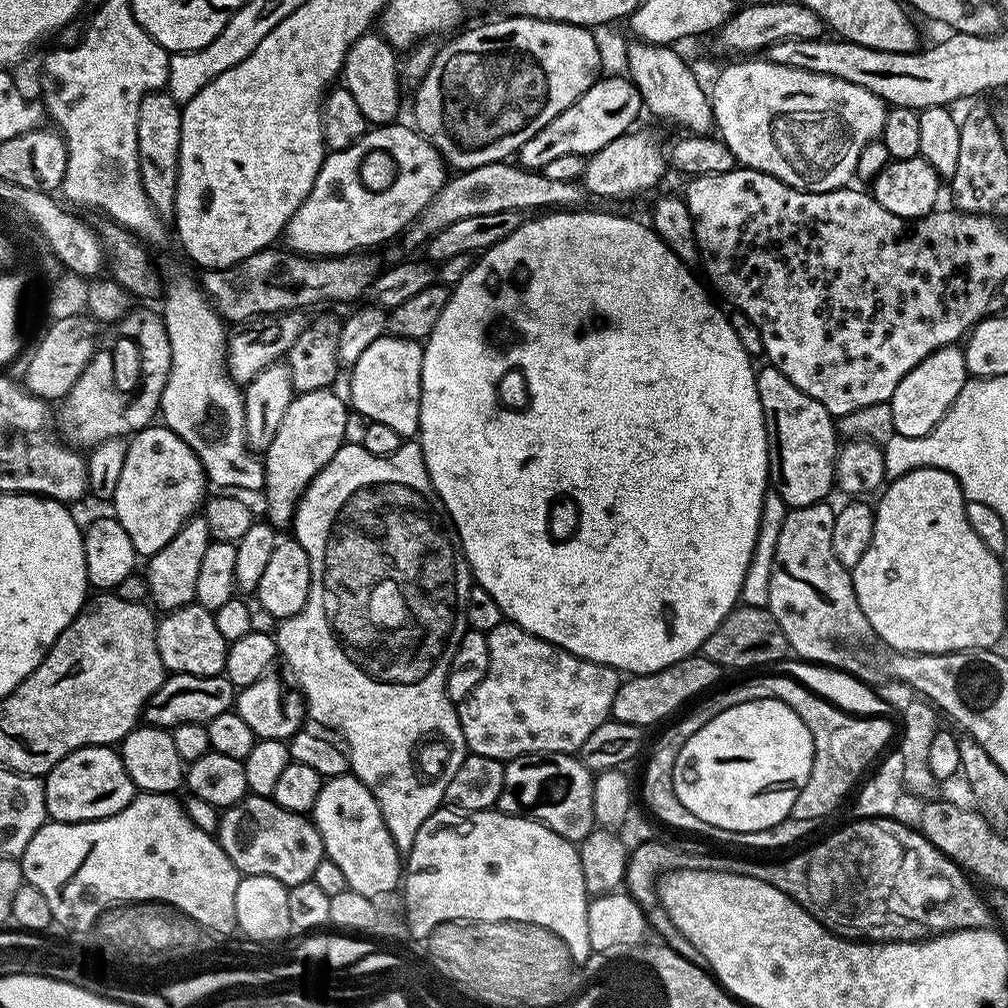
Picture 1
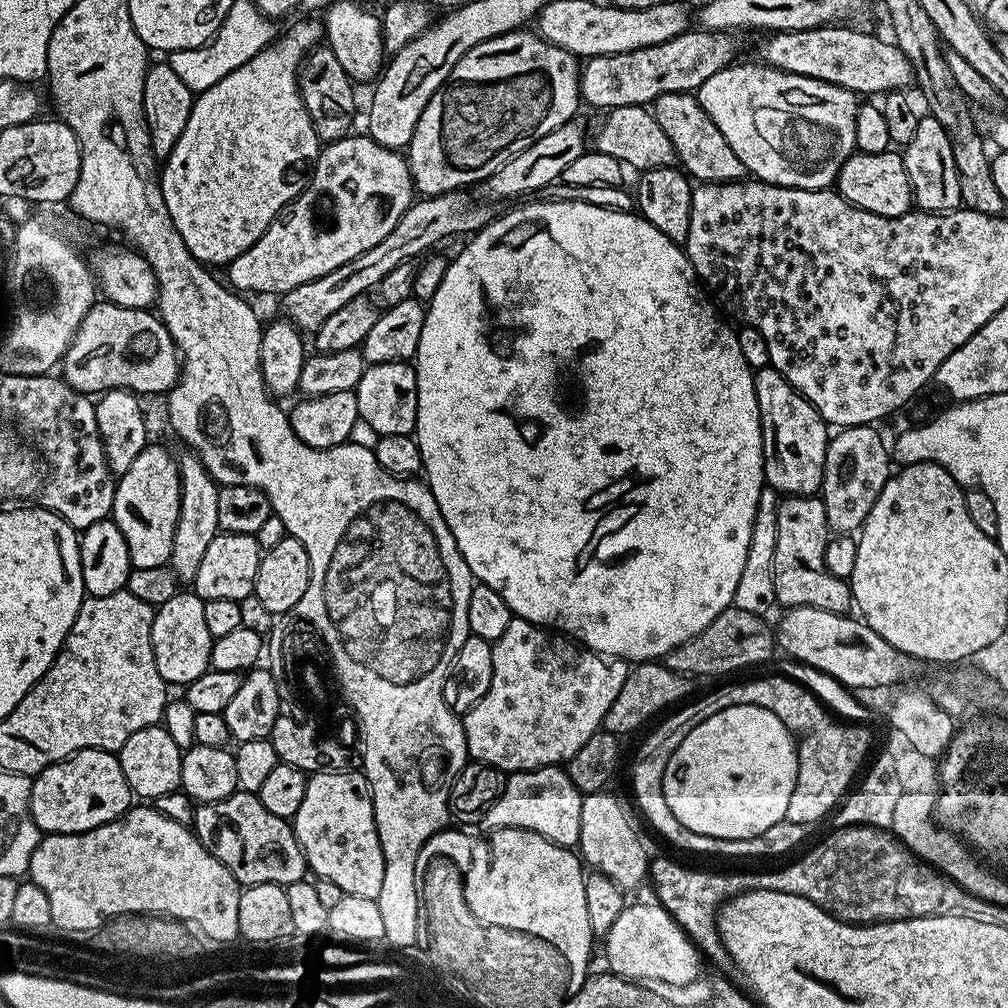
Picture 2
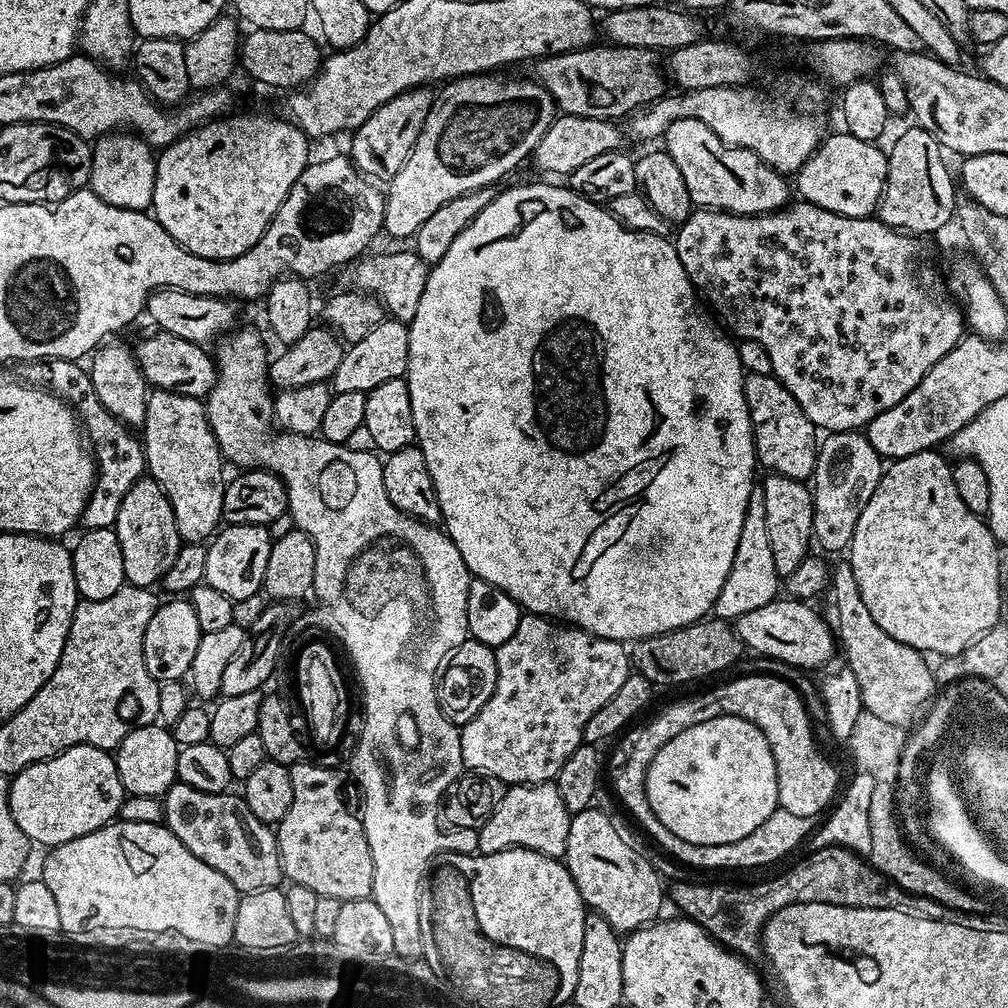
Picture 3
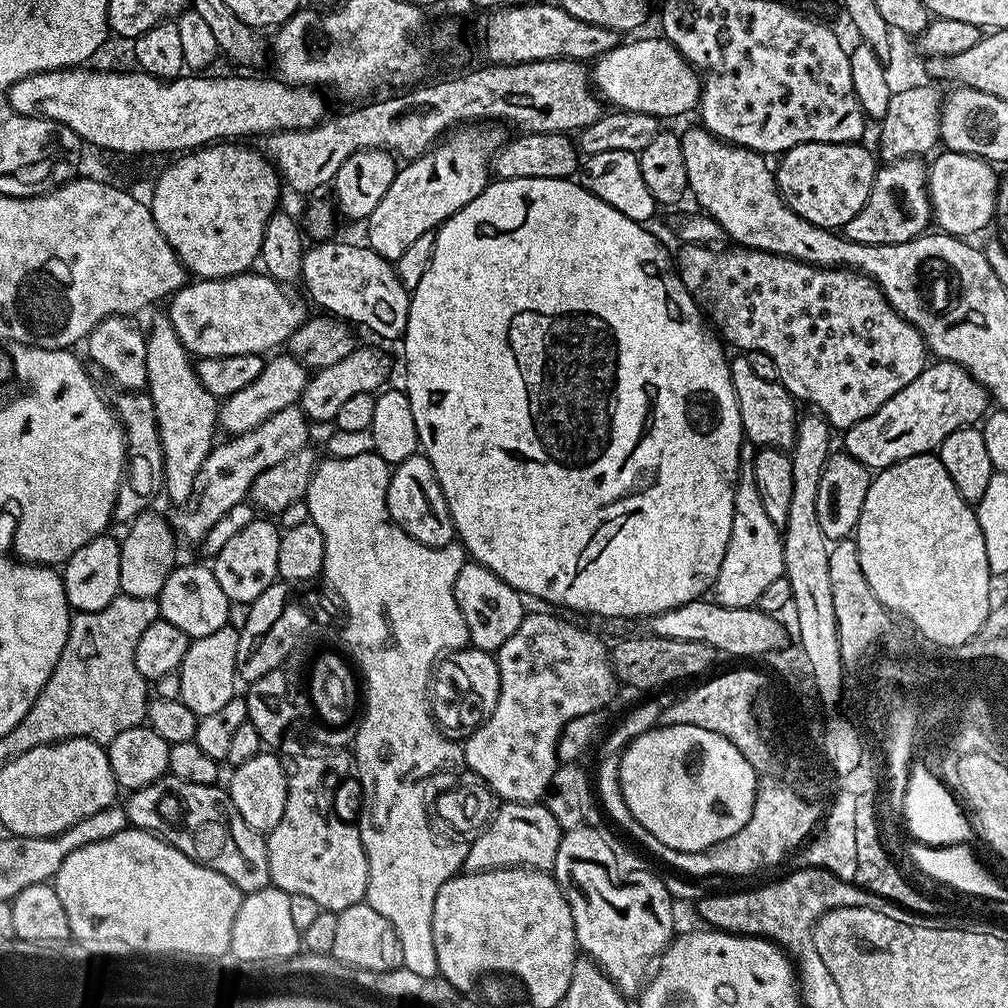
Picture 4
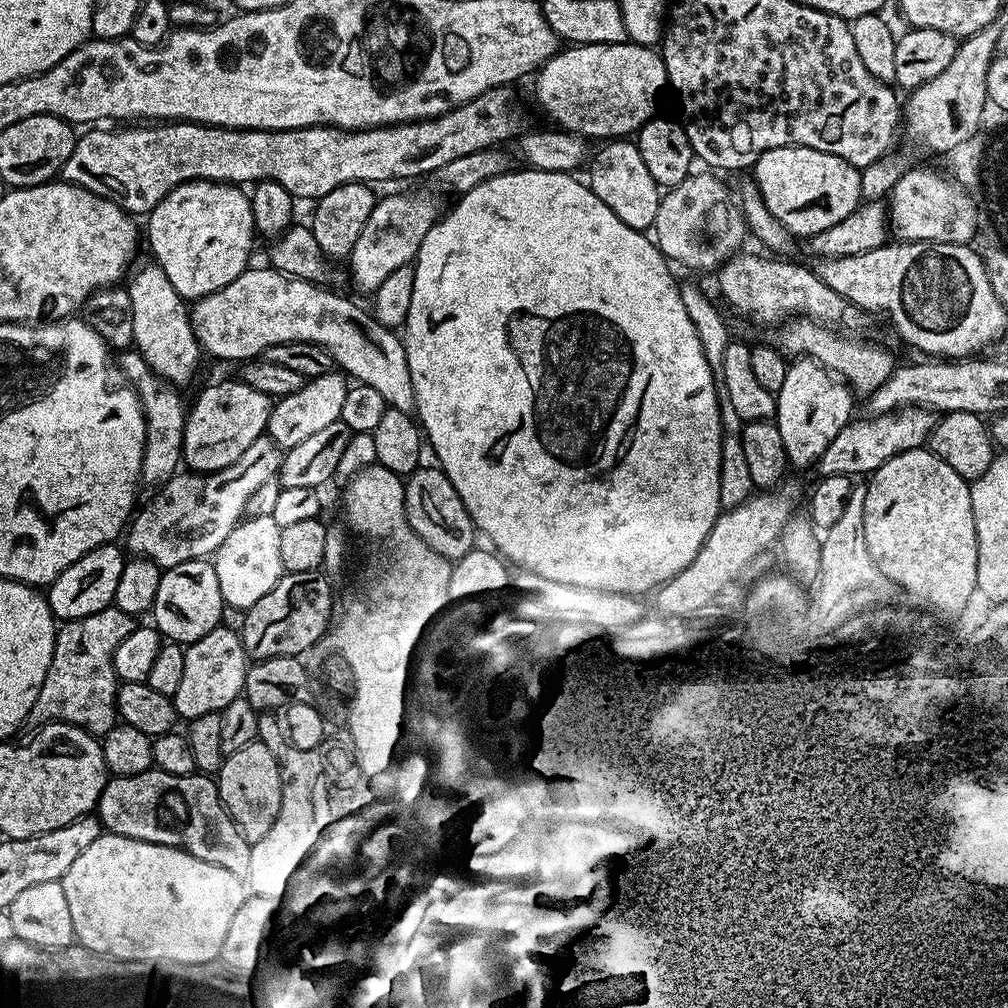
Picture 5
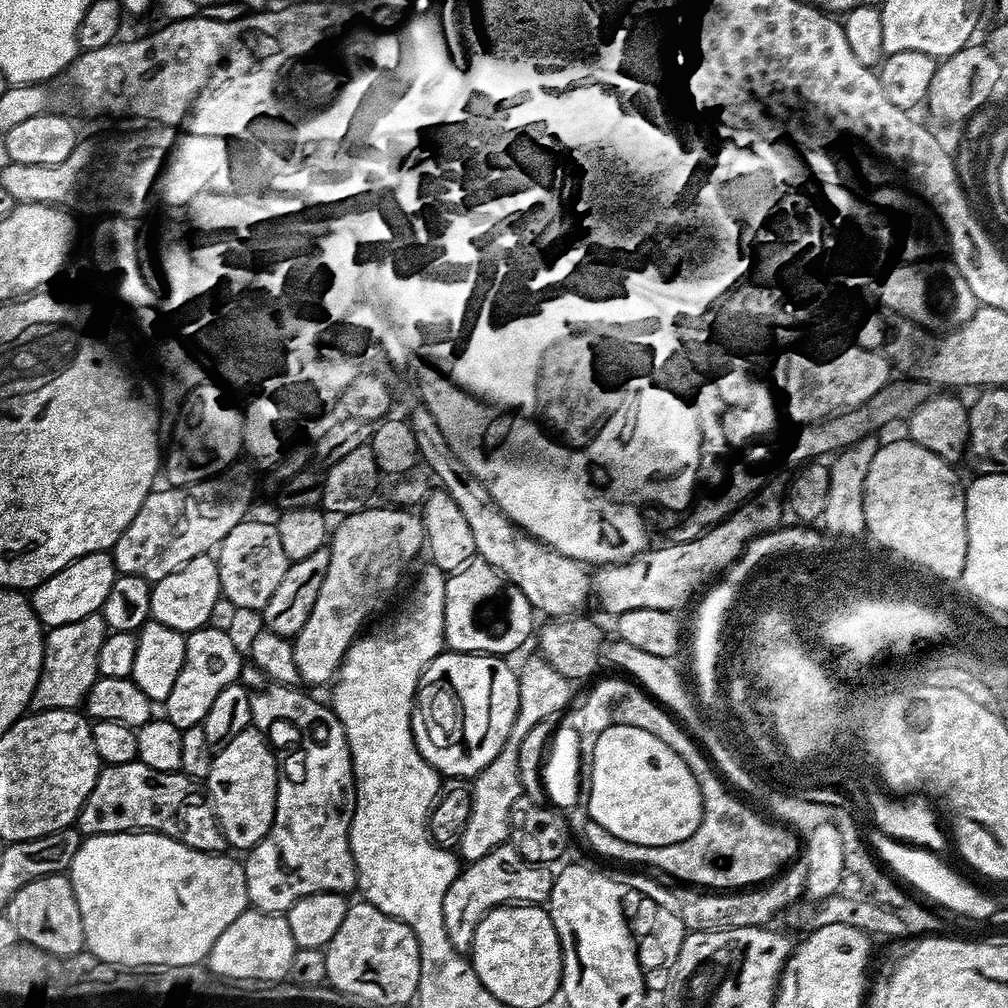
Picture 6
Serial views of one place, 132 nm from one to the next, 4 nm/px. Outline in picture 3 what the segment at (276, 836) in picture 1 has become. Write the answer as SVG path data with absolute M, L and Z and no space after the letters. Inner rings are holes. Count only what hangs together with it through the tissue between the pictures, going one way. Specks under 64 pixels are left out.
M179 782L171 784L162 797L164 824L194 858L202 858L206 866L230 878L237 892L280 888L280 880L283 881L285 875L275 831L250 814L243 795L231 796L230 793L228 790L203 792Z

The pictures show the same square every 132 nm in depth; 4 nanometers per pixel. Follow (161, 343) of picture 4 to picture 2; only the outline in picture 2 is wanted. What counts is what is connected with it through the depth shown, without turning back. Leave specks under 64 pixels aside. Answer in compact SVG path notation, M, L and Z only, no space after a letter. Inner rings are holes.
M191 450L179 453L178 465L180 468L180 509L178 510L178 526L174 530L174 546L172 547L172 558L170 567L176 574L177 581L195 581L198 574L198 566L210 542L220 532L218 526L218 494L220 488L212 475L202 466L202 462Z

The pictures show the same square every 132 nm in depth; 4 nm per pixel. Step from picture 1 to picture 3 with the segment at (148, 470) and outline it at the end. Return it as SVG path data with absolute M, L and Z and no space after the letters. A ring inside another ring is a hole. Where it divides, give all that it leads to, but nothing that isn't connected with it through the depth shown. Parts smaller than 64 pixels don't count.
M141 478L130 486L130 494L122 498L115 522L116 537L122 546L122 570L127 583L139 588L152 588L163 581L166 570L178 558L182 541L174 522L174 510L158 482Z

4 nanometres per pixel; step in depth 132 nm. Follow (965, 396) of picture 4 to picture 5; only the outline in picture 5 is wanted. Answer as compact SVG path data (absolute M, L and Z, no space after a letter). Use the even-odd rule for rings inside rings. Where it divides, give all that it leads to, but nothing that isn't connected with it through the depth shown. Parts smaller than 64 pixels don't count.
M896 408L881 416L872 416L868 420L853 419L826 446L826 454L818 462L819 475L847 476L857 478L865 472L871 474L878 471L890 458L915 448L925 447L928 435L936 424L937 417L927 408Z

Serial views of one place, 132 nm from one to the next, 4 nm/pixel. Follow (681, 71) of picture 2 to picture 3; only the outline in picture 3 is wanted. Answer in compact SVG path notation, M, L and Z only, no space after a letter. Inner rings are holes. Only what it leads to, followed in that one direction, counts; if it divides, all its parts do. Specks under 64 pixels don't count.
M596 47L579 48L535 61L535 79L548 89L563 115L615 121L665 95L666 76L652 61L655 60L653 53L642 48Z

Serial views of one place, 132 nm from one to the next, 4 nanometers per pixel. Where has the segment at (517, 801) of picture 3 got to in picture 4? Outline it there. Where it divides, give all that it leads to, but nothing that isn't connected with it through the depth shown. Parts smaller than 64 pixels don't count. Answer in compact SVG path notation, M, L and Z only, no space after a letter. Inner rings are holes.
M543 802L501 803L492 819L485 823L479 835L469 843L469 854L466 855L463 871L489 872L495 868L555 869L561 835L562 829L558 826L558 818L550 814L550 810Z

